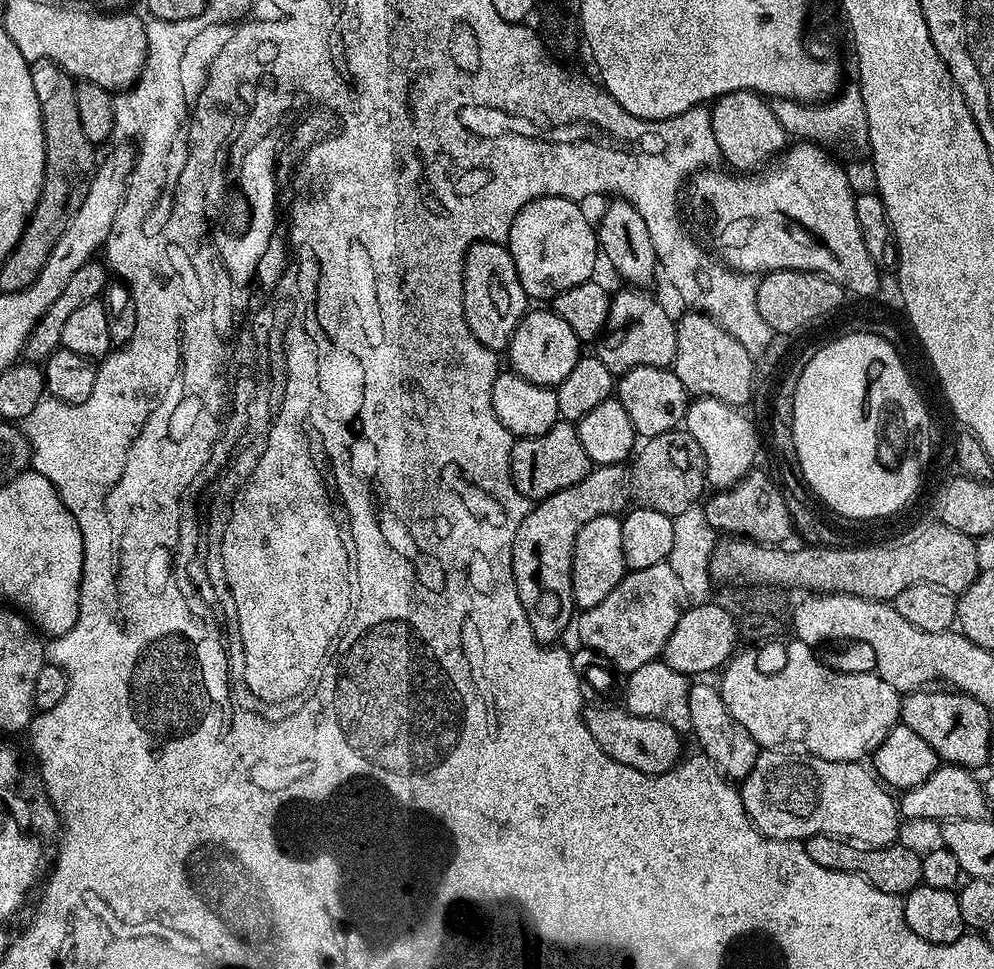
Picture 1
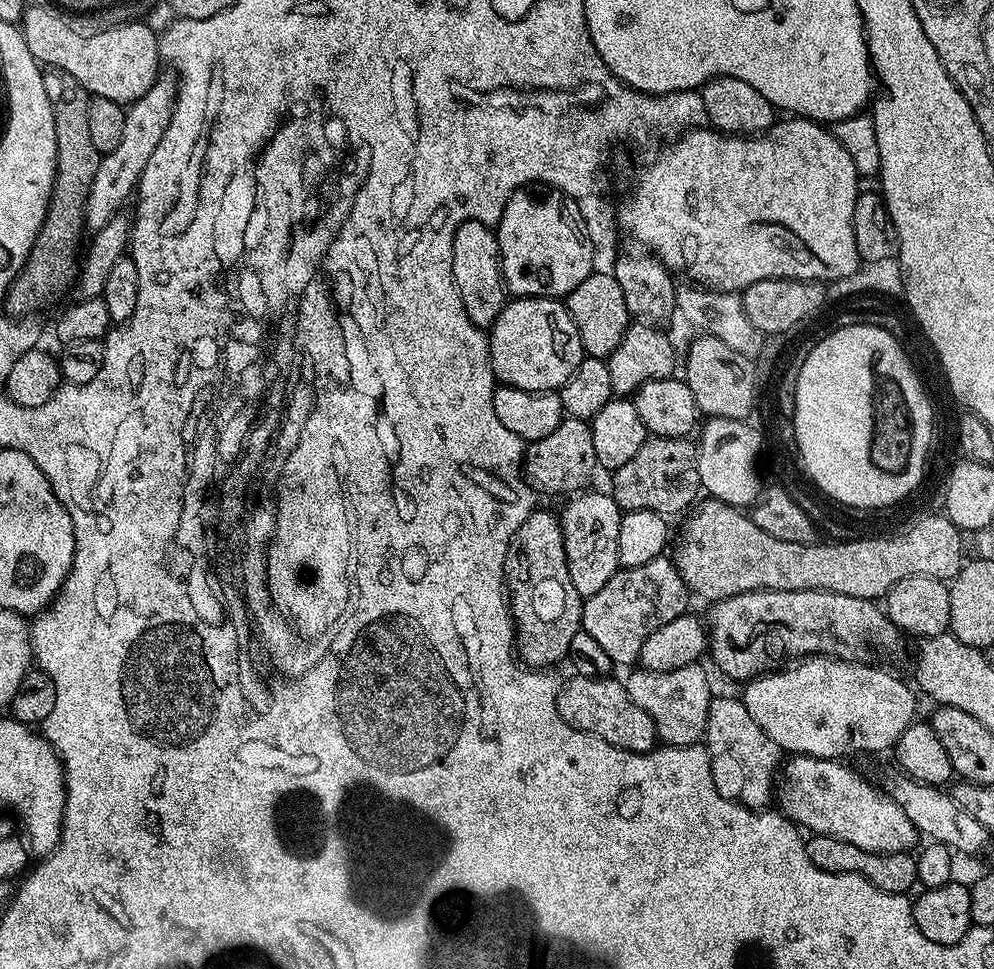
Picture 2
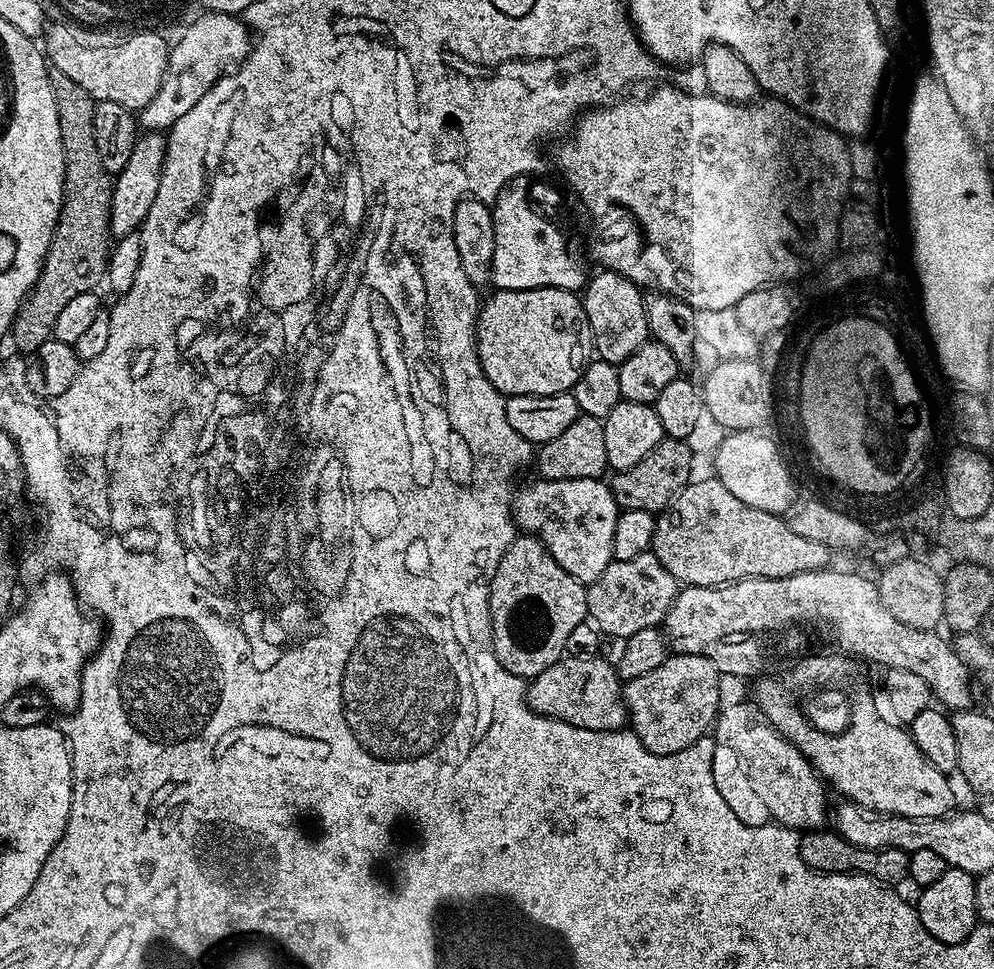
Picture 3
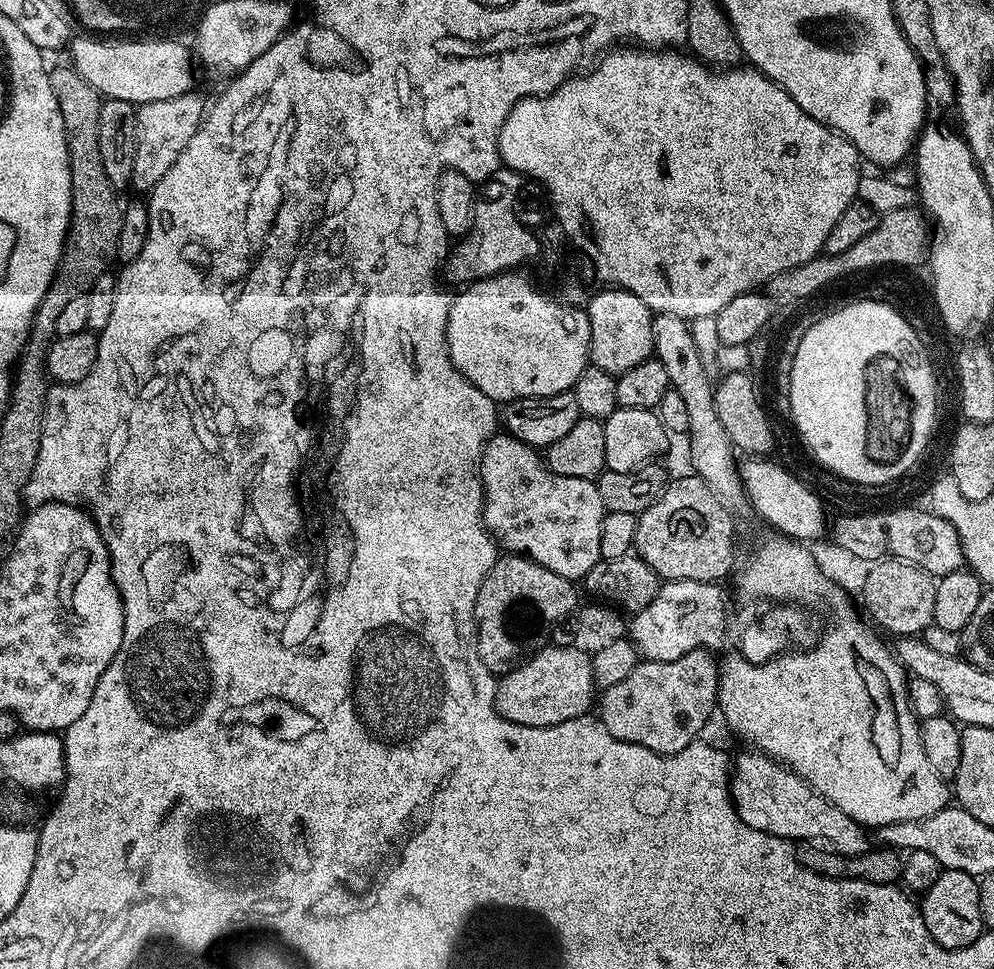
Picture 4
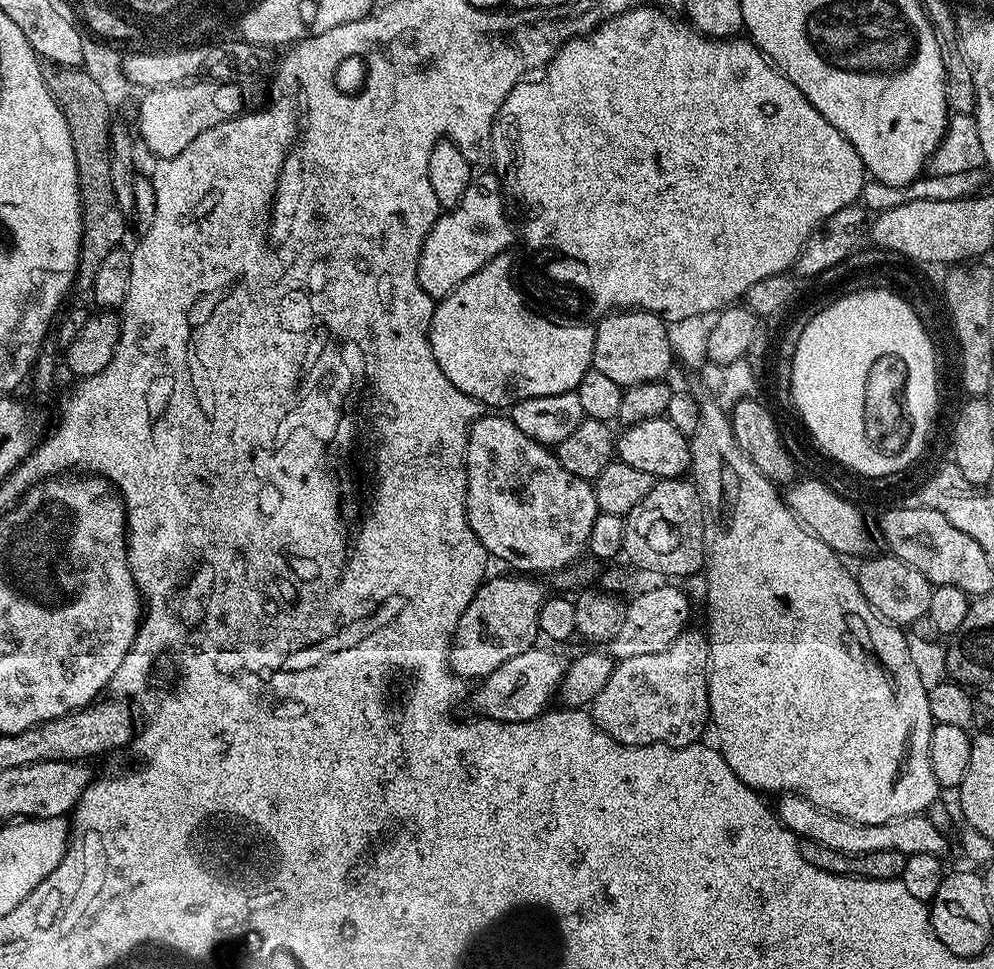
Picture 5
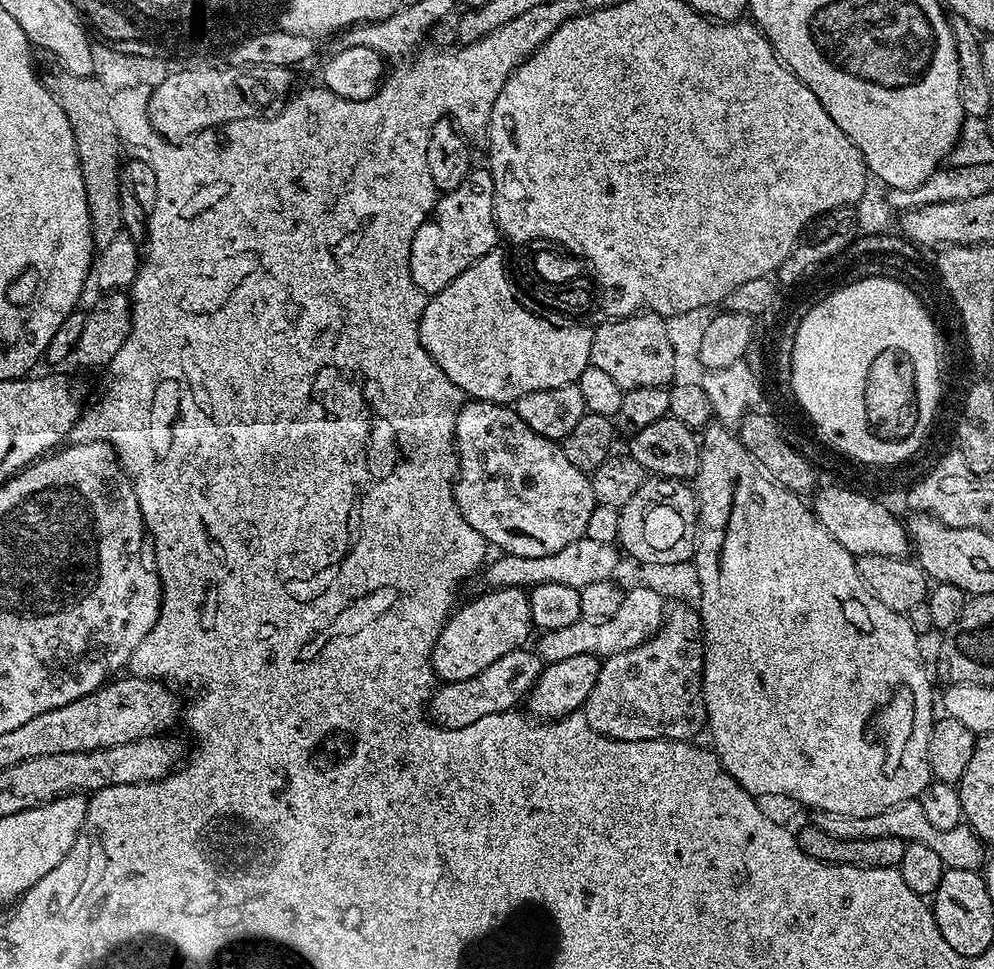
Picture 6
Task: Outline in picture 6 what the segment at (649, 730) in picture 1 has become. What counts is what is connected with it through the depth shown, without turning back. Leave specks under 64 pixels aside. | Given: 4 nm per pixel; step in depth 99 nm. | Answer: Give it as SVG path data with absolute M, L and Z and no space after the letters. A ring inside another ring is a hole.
M517 650L498 658L498 662L490 662L482 674L474 674L469 680L441 683L432 704L440 720L450 725L467 724L470 720L515 709L516 700L523 701L527 697L542 671L541 657L535 651L524 651Z

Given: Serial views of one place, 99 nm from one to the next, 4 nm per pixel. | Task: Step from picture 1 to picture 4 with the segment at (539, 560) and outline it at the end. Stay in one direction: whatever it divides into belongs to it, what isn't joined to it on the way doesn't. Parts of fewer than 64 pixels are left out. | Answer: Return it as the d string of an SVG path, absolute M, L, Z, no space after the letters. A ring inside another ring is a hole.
M501 555L486 574L476 599L476 645L484 665L493 674L500 674L525 654L545 647L554 625L577 611L576 588L573 581L546 570L528 556Z

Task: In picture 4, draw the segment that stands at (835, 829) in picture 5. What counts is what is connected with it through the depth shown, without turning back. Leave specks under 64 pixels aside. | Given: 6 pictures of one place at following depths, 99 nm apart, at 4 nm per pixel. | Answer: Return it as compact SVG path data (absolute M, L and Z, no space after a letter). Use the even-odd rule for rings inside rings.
M744 751L748 752L742 753L737 760L735 757L730 768L730 795L740 820L746 822L746 826L769 832L772 836L781 836L784 840L805 840L818 846L818 850L830 850L843 856L857 856L869 851L869 833L864 825L842 814L838 806L818 794L780 761L765 756L763 752Z

